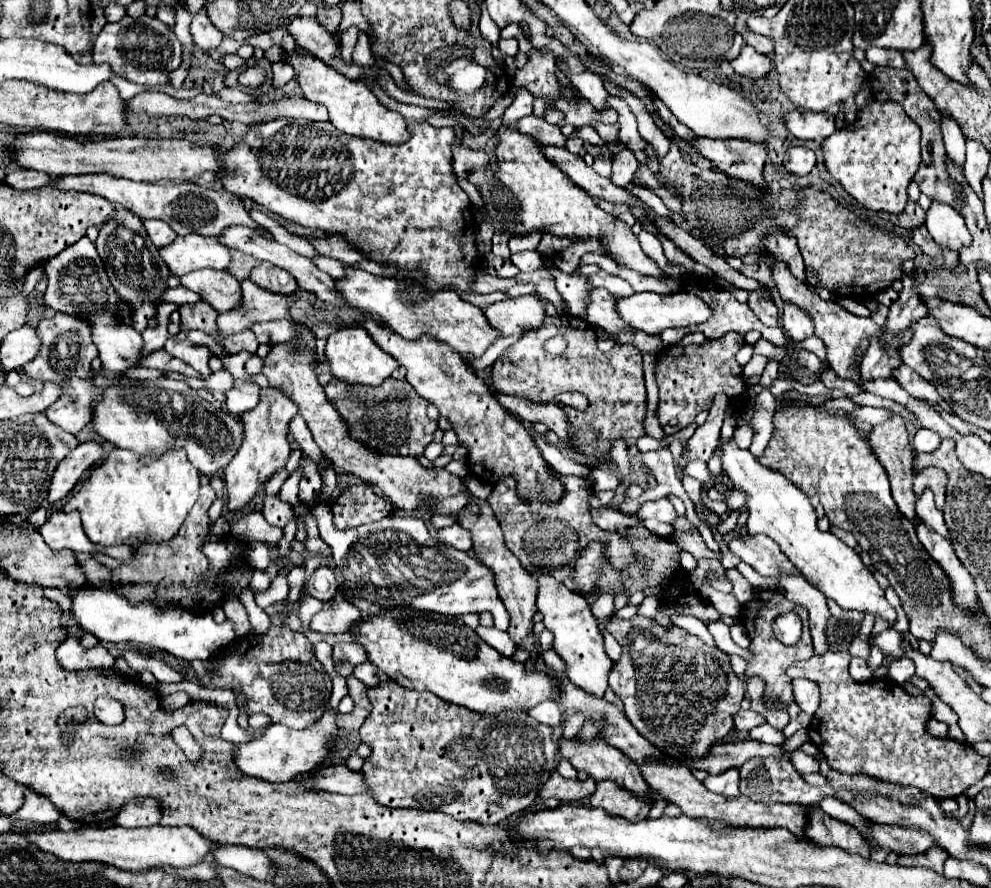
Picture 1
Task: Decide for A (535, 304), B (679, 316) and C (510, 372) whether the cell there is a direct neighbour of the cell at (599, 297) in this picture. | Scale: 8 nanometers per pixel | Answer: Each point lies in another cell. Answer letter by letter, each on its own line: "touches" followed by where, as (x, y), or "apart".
A: apart
B: touches (625, 320)
C: touches (590, 324)

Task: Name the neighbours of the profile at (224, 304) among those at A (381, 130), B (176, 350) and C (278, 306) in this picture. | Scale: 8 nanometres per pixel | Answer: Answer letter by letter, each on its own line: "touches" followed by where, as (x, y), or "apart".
A: apart
B: apart
C: touches (238, 305)

